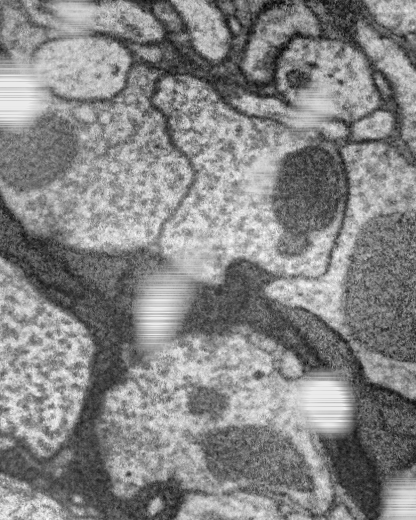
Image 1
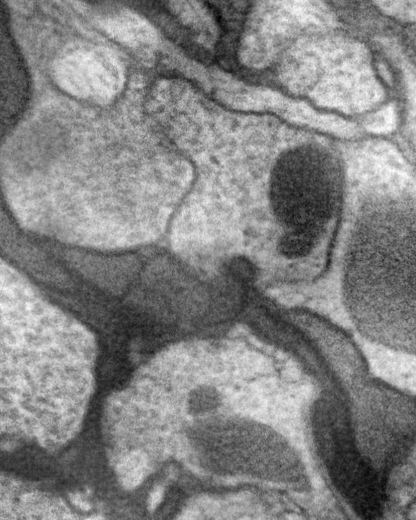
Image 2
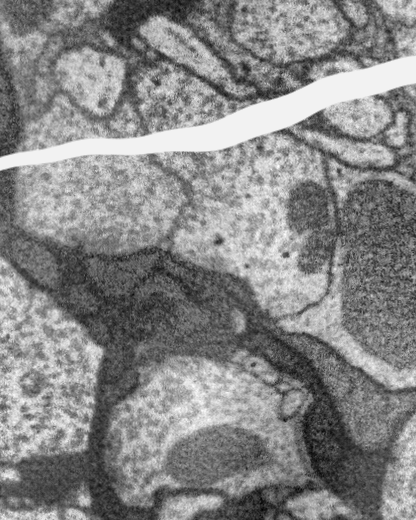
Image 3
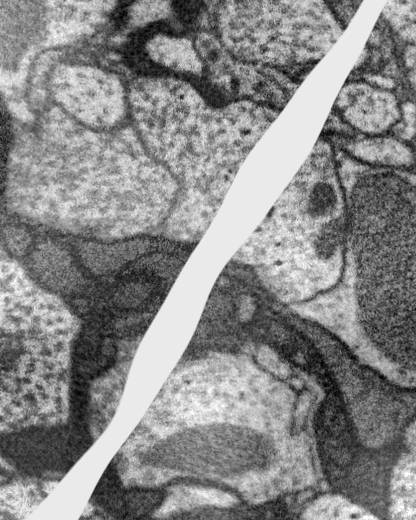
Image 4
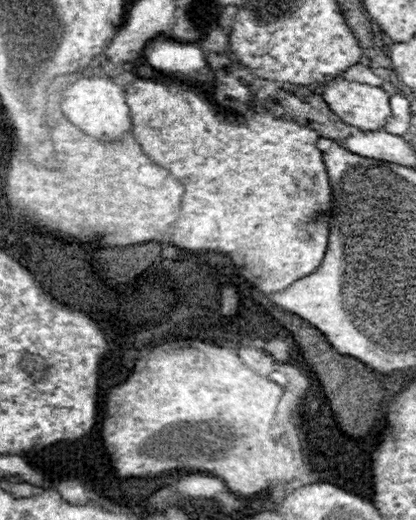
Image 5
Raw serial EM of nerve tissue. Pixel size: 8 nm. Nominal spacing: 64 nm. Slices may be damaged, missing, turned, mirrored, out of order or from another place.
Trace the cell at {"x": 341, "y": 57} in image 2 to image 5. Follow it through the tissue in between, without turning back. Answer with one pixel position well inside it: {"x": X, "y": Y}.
{"x": 359, "y": 105}

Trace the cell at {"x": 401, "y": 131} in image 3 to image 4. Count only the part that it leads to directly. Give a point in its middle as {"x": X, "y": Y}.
{"x": 407, "y": 129}

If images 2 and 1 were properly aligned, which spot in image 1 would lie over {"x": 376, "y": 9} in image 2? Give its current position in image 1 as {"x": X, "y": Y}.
{"x": 372, "y": 19}

